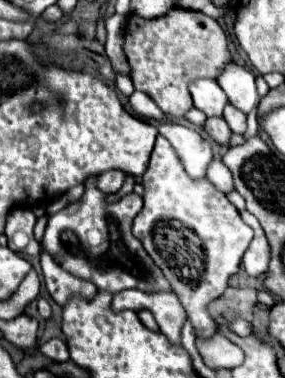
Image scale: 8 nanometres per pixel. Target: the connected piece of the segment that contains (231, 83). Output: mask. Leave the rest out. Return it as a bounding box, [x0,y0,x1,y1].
[215,62,257,114]

